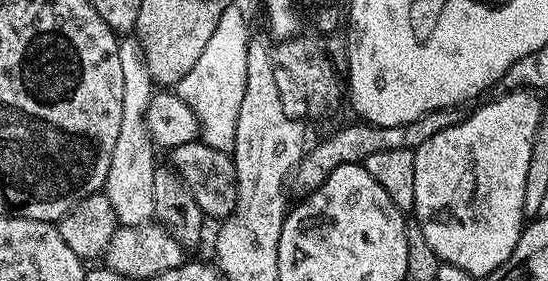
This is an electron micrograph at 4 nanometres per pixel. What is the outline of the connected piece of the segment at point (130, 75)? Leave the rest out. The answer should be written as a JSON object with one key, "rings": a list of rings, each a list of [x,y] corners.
{"rings":[[[127,35],[120,40],[117,56],[121,58],[121,76],[125,88],[121,91],[121,131],[117,131],[105,192],[109,203],[113,203],[116,222],[123,227],[134,227],[148,224],[155,217],[153,171],[157,164],[157,146],[147,126],[147,112],[151,94],[156,92],[157,86],[151,80],[141,43],[134,36]]]}

